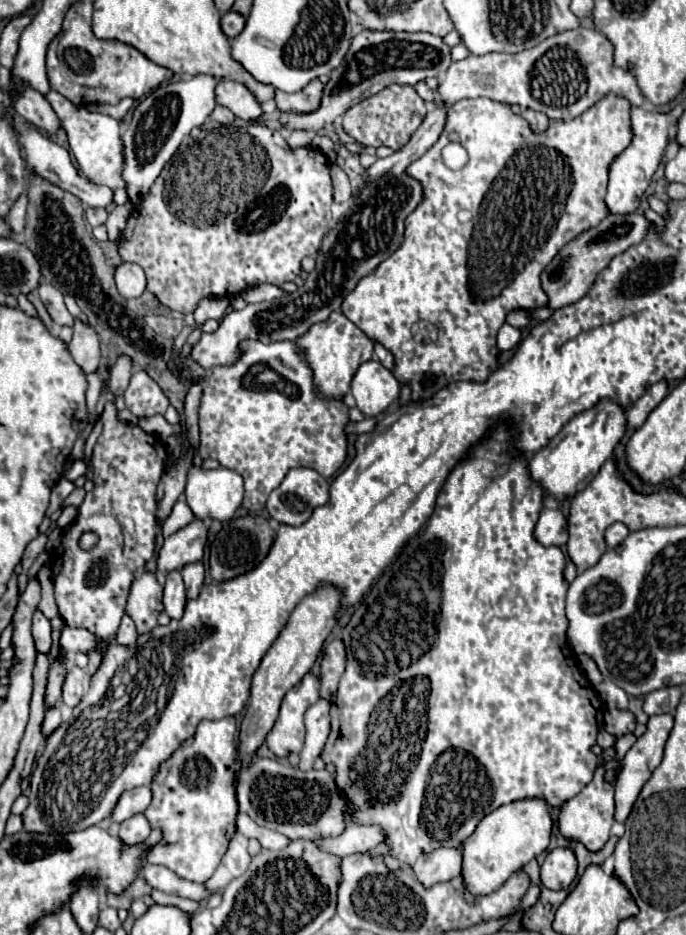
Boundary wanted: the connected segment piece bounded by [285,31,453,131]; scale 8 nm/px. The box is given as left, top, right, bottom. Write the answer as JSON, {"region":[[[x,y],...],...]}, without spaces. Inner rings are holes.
{"region":[[[361,31],[353,37],[351,47],[345,55],[345,61],[331,71],[331,79],[323,91],[323,103],[319,111],[311,115],[291,113],[285,127],[317,131],[325,123],[331,123],[335,117],[343,115],[353,105],[361,103],[383,91],[385,87],[397,85],[415,85],[429,77],[439,77],[451,67],[451,47],[437,35],[431,33],[393,33],[393,31]]]}

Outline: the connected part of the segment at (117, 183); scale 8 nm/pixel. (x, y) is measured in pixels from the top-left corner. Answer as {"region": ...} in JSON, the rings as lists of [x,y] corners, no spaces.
{"region":[[[49,91],[47,101],[63,121],[63,129],[67,131],[71,151],[79,163],[81,175],[91,179],[97,185],[107,185],[111,189],[125,189],[125,181],[121,177],[125,159],[123,159],[123,139],[119,137],[119,123],[113,117],[101,115],[101,113],[89,113],[85,107],[77,107],[71,101],[67,101],[57,91]]]}

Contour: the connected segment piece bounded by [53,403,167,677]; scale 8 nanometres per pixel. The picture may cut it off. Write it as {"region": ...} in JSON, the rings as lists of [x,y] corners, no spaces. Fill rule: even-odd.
{"region":[[[105,403],[101,423],[103,433],[93,449],[91,465],[94,472],[107,475],[95,473],[93,491],[85,495],[77,519],[65,529],[57,549],[61,565],[53,567],[55,601],[63,621],[69,627],[83,627],[99,639],[99,645],[87,653],[89,677],[97,673],[105,647],[117,635],[135,572],[143,569],[153,555],[155,538],[160,531],[159,524],[155,523],[155,489],[165,471],[167,457],[167,449],[157,437],[145,433],[139,425],[133,427],[119,421],[115,403]],[[87,531],[95,533],[99,541],[91,549],[81,549],[79,539]]]}

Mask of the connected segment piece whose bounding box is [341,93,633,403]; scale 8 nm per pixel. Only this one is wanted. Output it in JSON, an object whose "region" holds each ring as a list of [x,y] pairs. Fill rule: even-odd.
{"region":[[[615,93],[605,95],[599,103],[595,103],[591,109],[587,109],[583,115],[571,119],[571,121],[549,121],[549,127],[543,133],[533,133],[531,125],[521,117],[515,115],[511,111],[509,105],[503,103],[495,103],[491,99],[461,99],[459,103],[451,105],[447,111],[447,123],[445,123],[445,131],[439,137],[439,141],[417,161],[413,161],[407,167],[407,175],[419,179],[423,183],[423,191],[425,191],[425,199],[423,203],[407,217],[405,221],[405,241],[403,247],[399,247],[399,251],[395,251],[395,255],[391,255],[391,259],[383,261],[379,265],[379,271],[375,271],[375,275],[367,275],[367,279],[359,281],[359,287],[355,287],[355,291],[351,295],[347,295],[347,299],[343,301],[343,313],[347,315],[347,319],[351,319],[371,341],[381,343],[387,351],[393,353],[395,357],[395,369],[393,375],[397,377],[397,381],[401,385],[409,385],[411,387],[411,399],[415,403],[419,401],[427,401],[431,399],[437,391],[441,391],[443,387],[447,387],[453,381],[477,381],[483,383],[489,379],[489,375],[497,369],[497,345],[495,345],[495,335],[499,331],[499,327],[505,323],[505,317],[515,311],[515,309],[541,309],[547,307],[549,297],[547,293],[543,293],[541,287],[541,273],[543,269],[551,263],[551,259],[559,253],[559,249],[563,245],[567,245],[569,241],[573,241],[577,235],[581,235],[587,229],[597,227],[607,215],[607,207],[605,207],[605,193],[607,193],[607,177],[609,177],[609,167],[613,163],[613,159],[617,155],[621,155],[631,139],[633,139],[633,129],[631,129],[631,103],[625,97],[619,97]],[[455,131],[459,135],[459,143],[467,149],[469,153],[469,161],[463,169],[453,171],[443,163],[441,157],[441,149],[451,141],[449,133]]]}

